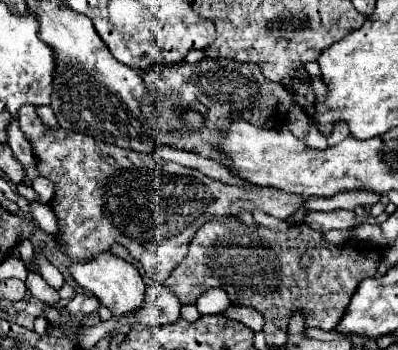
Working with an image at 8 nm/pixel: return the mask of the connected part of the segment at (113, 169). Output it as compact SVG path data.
M33 105L19 107L17 115L23 135L33 145L39 175L55 183L53 211L63 233L61 251L75 263L83 263L107 251L113 243L121 243L155 283L163 283L171 275L187 255L197 229L213 217L237 217L241 209L249 213L263 209L267 215L287 219L299 207L305 207L305 211L337 211L367 203L373 205L381 199L379 193L371 191L343 191L323 199L301 197L279 189L243 189L213 181L197 169L157 161L147 153L121 149L89 135L61 127L47 131Z

